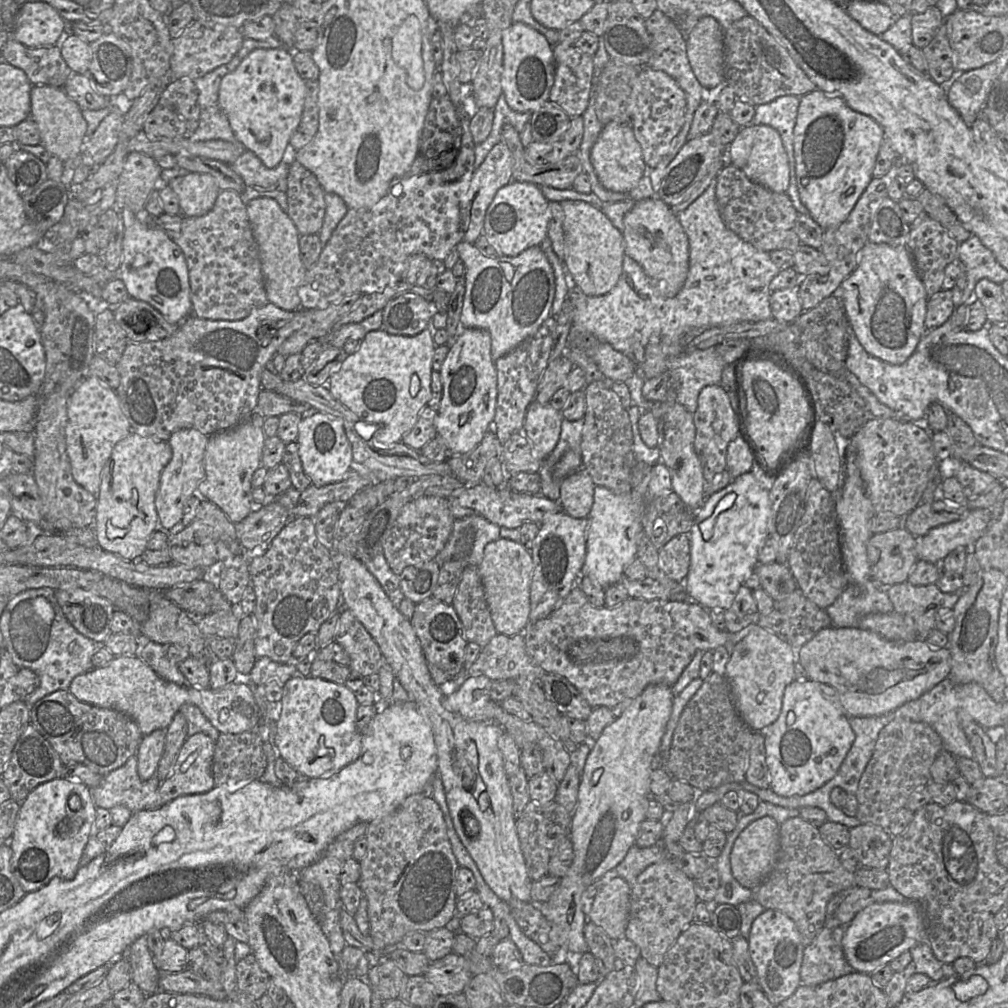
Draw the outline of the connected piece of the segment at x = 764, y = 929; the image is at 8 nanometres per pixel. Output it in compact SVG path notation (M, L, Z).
M766 909L753 921L747 940L758 984L767 998L774 1005L787 999L800 985L800 967L805 947L793 920L779 910Z

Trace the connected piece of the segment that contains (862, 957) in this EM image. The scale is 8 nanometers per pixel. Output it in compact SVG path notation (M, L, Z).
M912 901L872 903L846 926L841 947L854 972L871 974L924 940L925 918Z

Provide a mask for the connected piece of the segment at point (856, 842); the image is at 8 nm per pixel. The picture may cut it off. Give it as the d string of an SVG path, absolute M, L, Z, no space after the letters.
M860 824L850 829L848 847L857 856L860 867L887 868L893 837L887 829L873 824Z

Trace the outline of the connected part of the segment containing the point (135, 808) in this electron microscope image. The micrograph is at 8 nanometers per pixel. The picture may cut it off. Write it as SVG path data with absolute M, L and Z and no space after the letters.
M135 754L123 766L103 776L100 784L90 791L98 808L111 810L124 806L135 813L160 807L158 789L161 783L156 775L146 781L140 779Z

